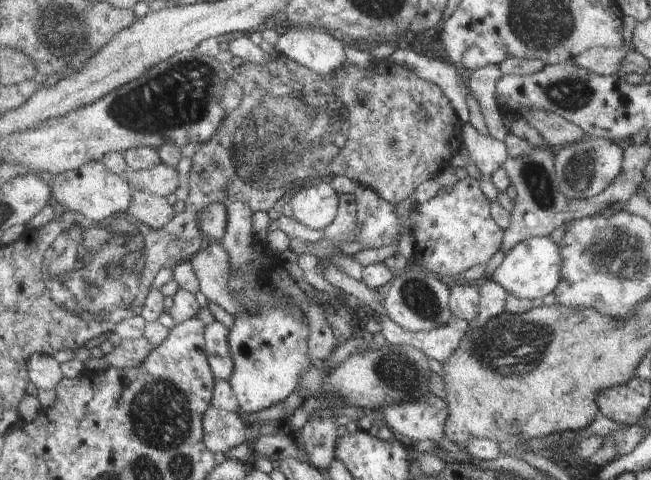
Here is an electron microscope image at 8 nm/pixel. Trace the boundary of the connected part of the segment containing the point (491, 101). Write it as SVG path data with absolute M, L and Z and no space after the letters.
M499 64L487 65L468 72L467 87L469 93L480 105L489 134L495 140L505 142L510 130L507 130L507 126L503 124L499 102L497 102L497 82L501 78L503 78L503 72Z

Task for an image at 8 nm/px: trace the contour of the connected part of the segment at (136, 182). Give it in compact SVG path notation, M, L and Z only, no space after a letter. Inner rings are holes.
M163 162L155 168L142 170L141 172L129 168L124 178L135 190L145 190L145 192L163 197L173 194L184 180L175 166Z

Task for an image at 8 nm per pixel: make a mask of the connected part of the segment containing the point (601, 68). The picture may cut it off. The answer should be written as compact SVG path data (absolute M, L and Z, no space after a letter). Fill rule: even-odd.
M626 43L623 48L595 47L572 60L577 62L577 66L583 66L585 70L595 74L617 76L621 70L621 64L625 62L629 53L630 50Z

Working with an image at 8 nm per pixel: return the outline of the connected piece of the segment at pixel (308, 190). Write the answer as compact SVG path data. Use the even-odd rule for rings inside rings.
M320 180L296 191L289 204L294 220L313 230L325 230L339 216L340 193Z

